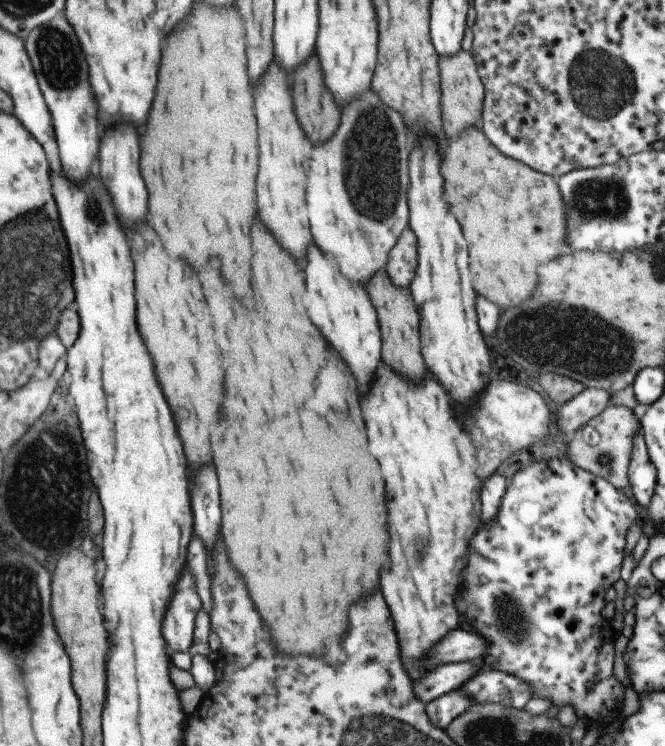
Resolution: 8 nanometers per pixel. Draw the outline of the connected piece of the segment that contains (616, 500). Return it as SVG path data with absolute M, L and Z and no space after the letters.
M549 456L547 460L531 462L525 468L517 470L511 476L511 482L507 484L503 496L499 502L499 508L491 522L481 526L481 532L477 532L477 540L473 540L473 552L469 554L469 572L465 572L465 592L461 592L461 616L471 624L473 632L481 636L489 648L482 660L489 669L500 672L512 673L521 680L528 681L533 688L534 698L545 698L555 706L571 706L576 716L582 718L586 728L592 723L601 722L604 727L619 716L615 706L623 698L622 688L624 683L619 683L613 678L613 640L615 632L610 624L601 618L601 608L606 602L603 600L605 590L619 578L619 564L623 558L623 546L625 534L629 524L635 520L635 508L631 500L623 494L623 490L615 489L607 480L593 476L591 472L577 468L567 459L557 459Z

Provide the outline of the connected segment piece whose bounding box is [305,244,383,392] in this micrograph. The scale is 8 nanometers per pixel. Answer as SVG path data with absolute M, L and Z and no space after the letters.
M313 244L313 252L309 252L309 264L307 264L307 280L309 280L309 292L305 294L305 300L309 300L309 316L313 316L313 324L321 328L321 332L329 338L329 344L333 344L333 350L341 354L349 370L353 372L357 380L357 390L365 392L375 366L379 364L379 352L382 352L383 338L380 337L377 316L369 296L363 286L357 280L347 280L339 274L339 268L333 260L329 260L317 244Z

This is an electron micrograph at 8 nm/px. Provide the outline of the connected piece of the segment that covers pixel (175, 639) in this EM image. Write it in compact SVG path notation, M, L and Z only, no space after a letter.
M185 570L177 590L177 598L173 600L163 620L164 638L171 651L189 653L195 642L197 616L203 609L201 598L197 594L197 582L191 570Z

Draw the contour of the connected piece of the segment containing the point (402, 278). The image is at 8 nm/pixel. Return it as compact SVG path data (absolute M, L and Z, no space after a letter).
M405 228L405 236L397 240L388 256L387 277L399 288L409 286L415 272L415 236L409 228Z

